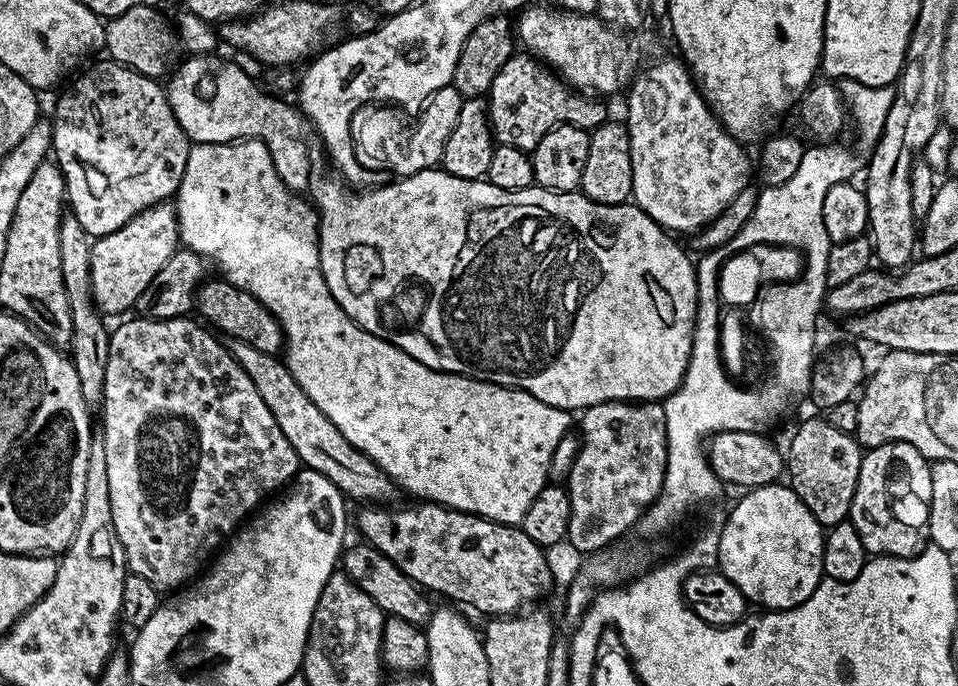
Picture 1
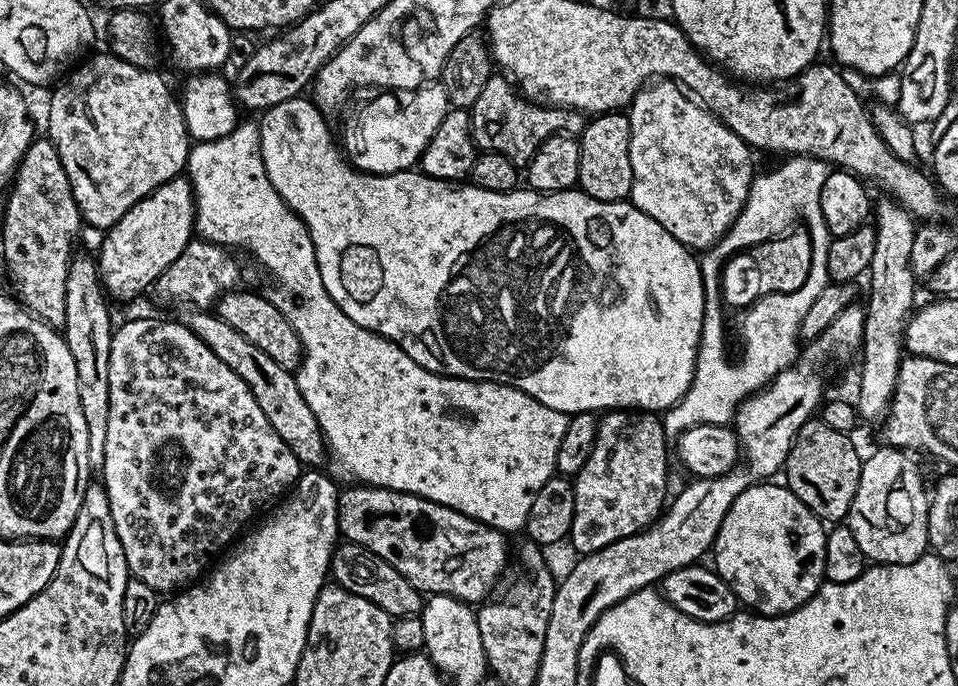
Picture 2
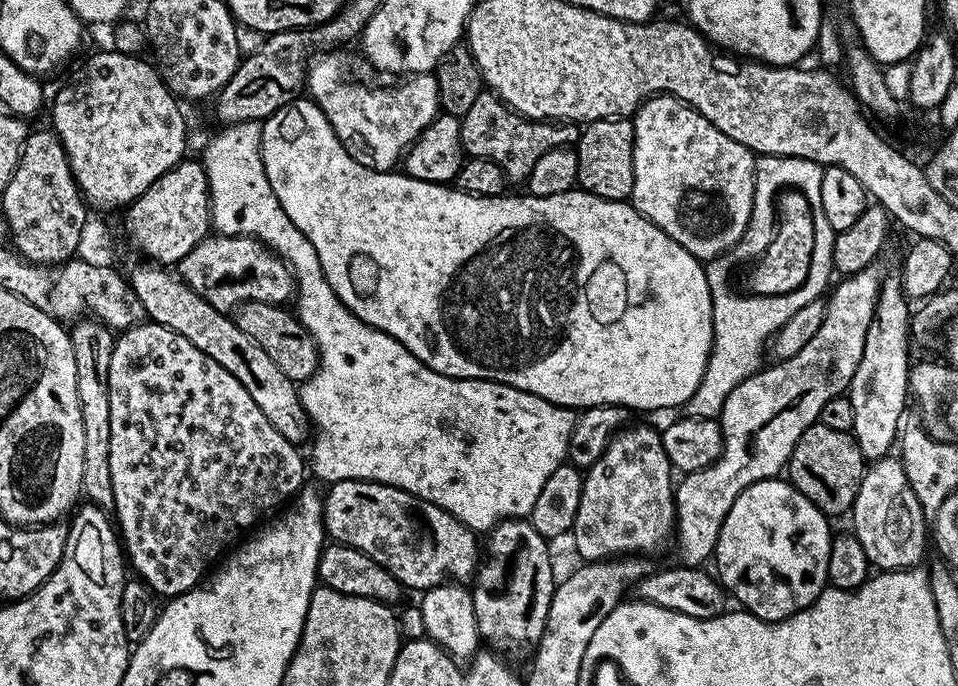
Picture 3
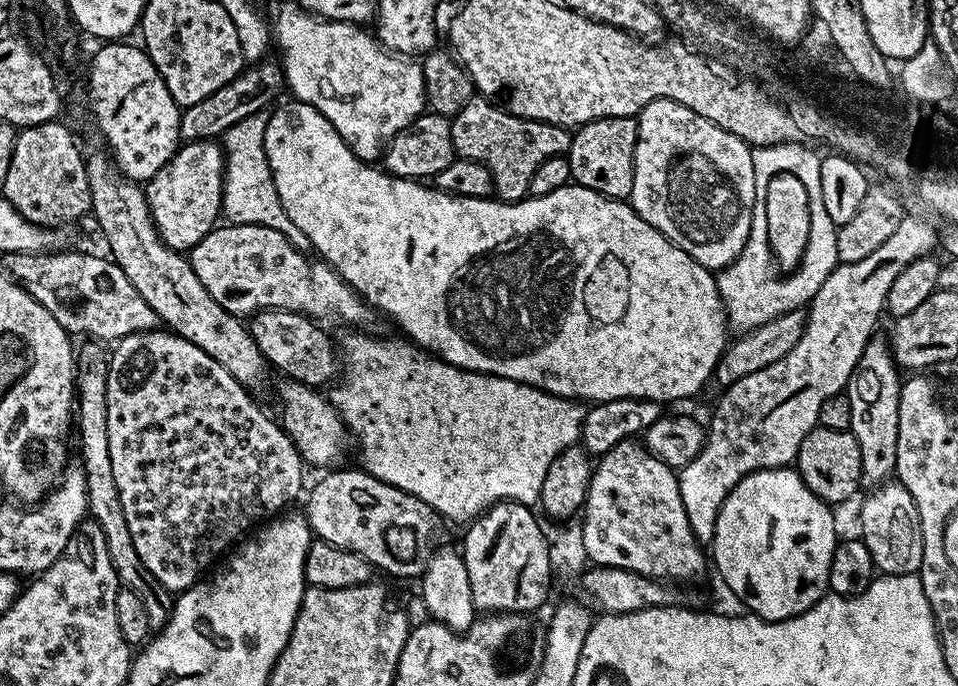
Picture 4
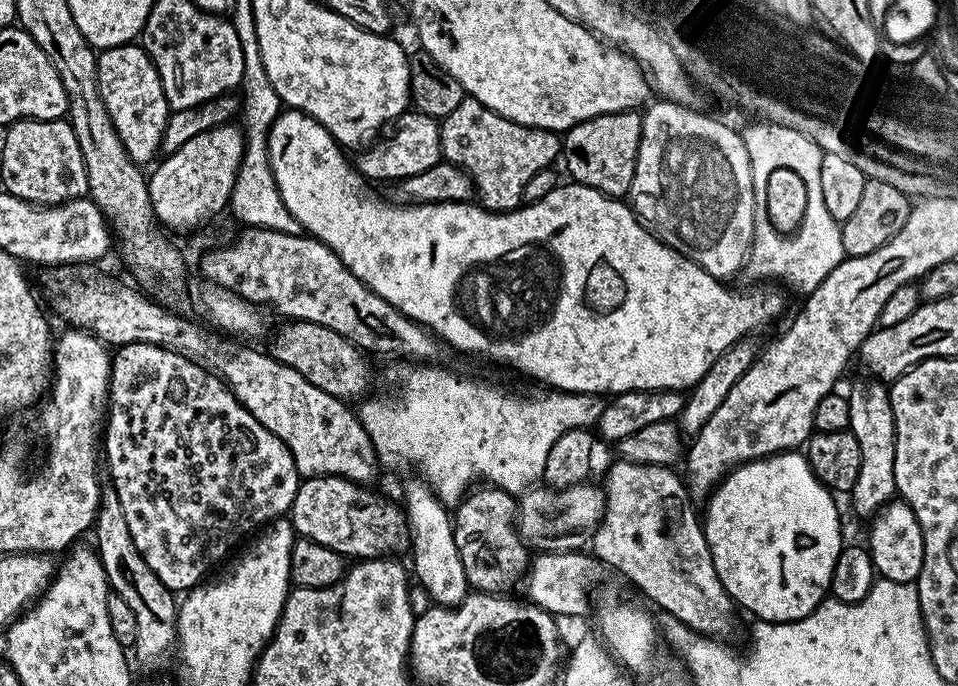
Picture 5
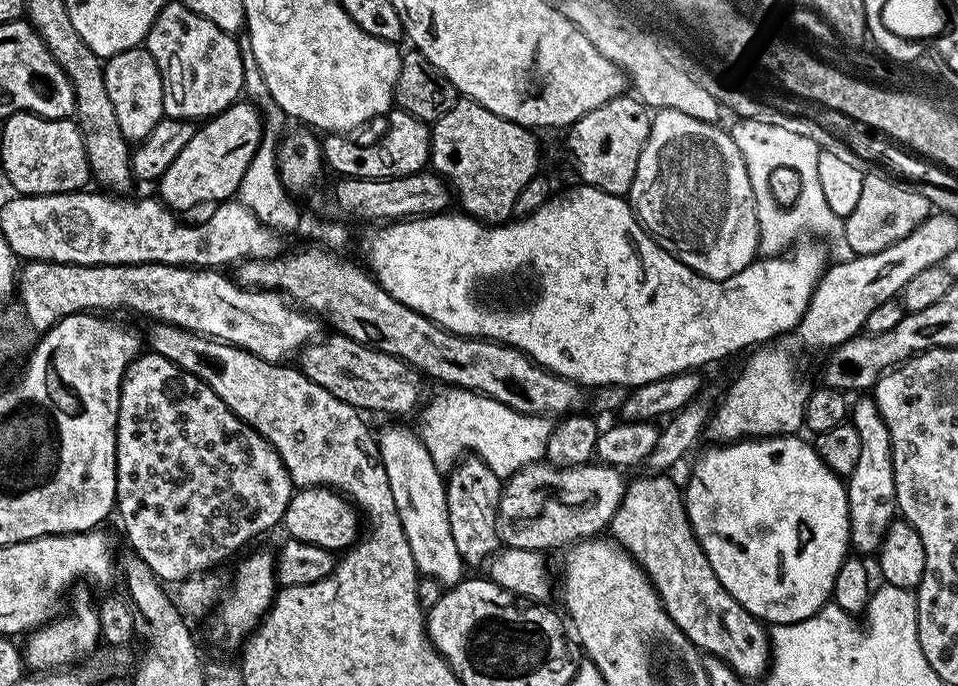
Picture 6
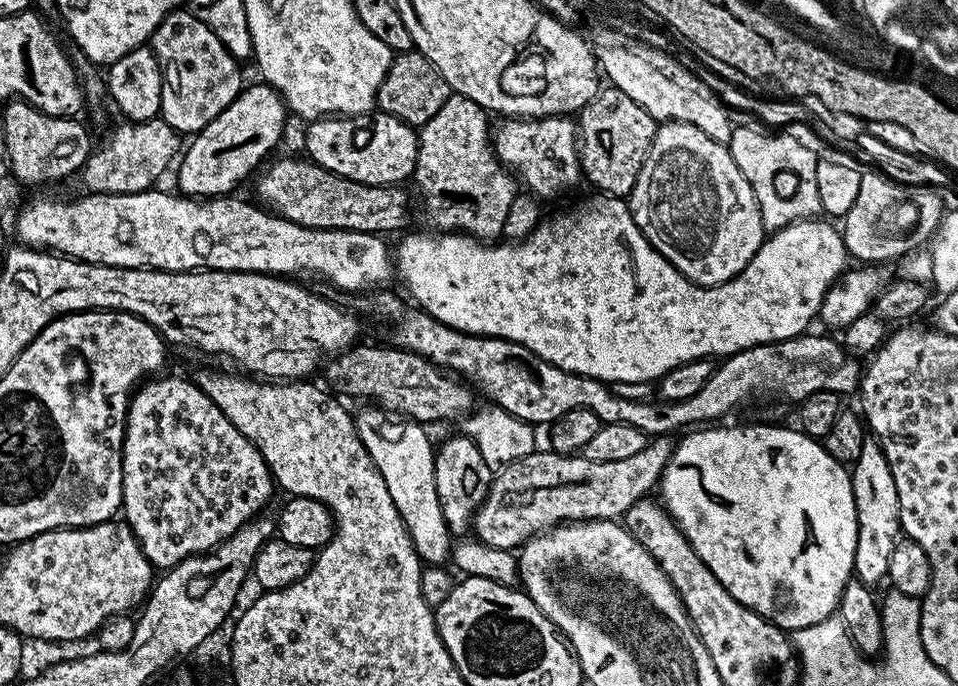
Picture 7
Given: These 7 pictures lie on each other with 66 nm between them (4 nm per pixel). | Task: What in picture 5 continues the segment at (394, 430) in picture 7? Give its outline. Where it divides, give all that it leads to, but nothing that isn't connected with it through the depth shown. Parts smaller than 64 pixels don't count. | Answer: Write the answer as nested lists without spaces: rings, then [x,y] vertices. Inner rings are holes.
[[[415,478],[404,488],[402,507],[408,517],[410,533],[411,567],[415,579],[430,594],[433,605],[455,606],[461,604],[470,591],[466,570],[462,570],[462,558],[458,558],[458,546],[454,546],[454,523],[449,509],[436,497],[432,487],[423,479]]]

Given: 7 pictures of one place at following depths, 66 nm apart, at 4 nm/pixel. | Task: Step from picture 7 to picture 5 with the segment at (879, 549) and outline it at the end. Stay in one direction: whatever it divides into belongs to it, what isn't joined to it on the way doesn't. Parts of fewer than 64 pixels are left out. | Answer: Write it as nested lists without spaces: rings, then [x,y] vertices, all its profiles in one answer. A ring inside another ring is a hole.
[[[863,378],[846,392],[850,406],[850,431],[858,438],[858,450],[862,450],[862,466],[858,466],[858,482],[850,493],[852,508],[860,516],[871,518],[897,495],[894,482],[894,414],[888,397],[889,385],[875,378]]]

